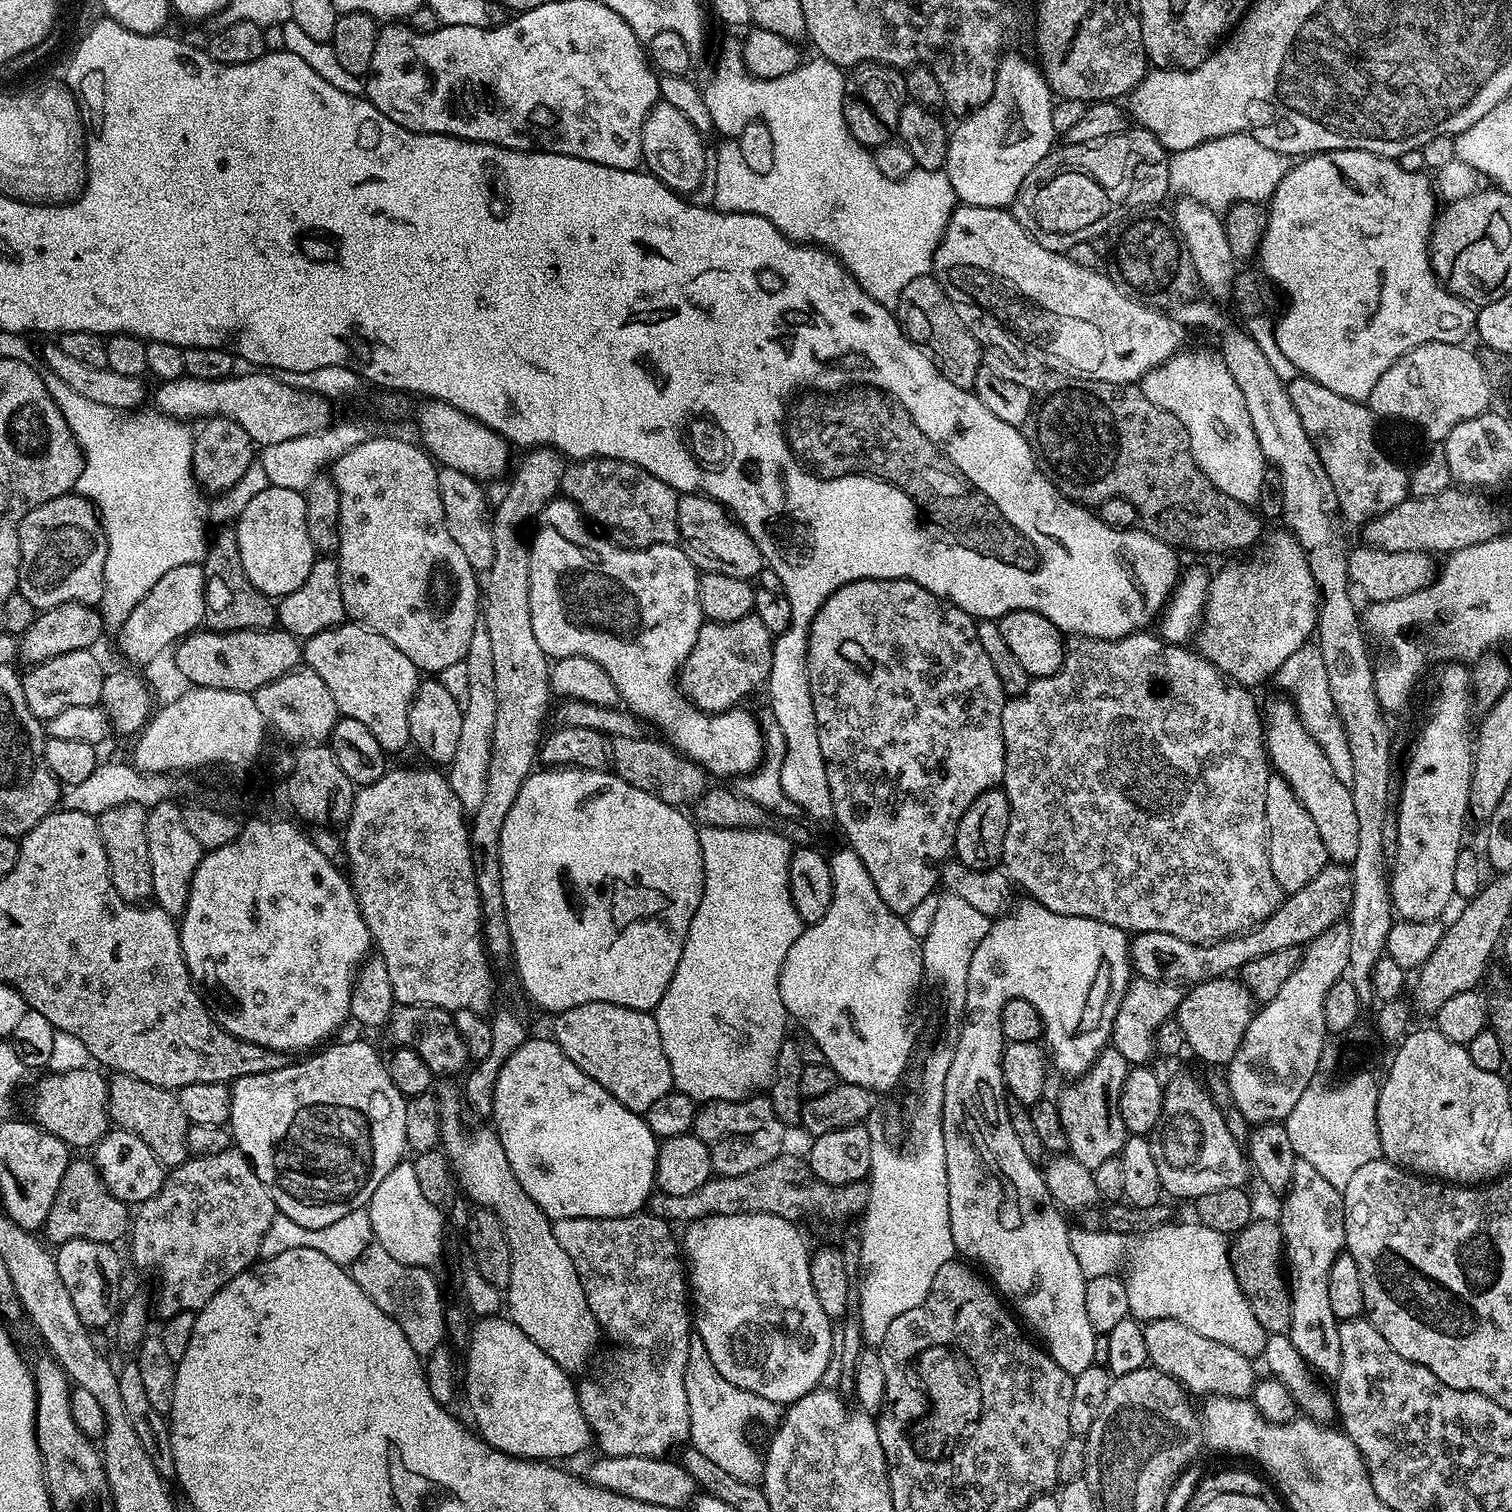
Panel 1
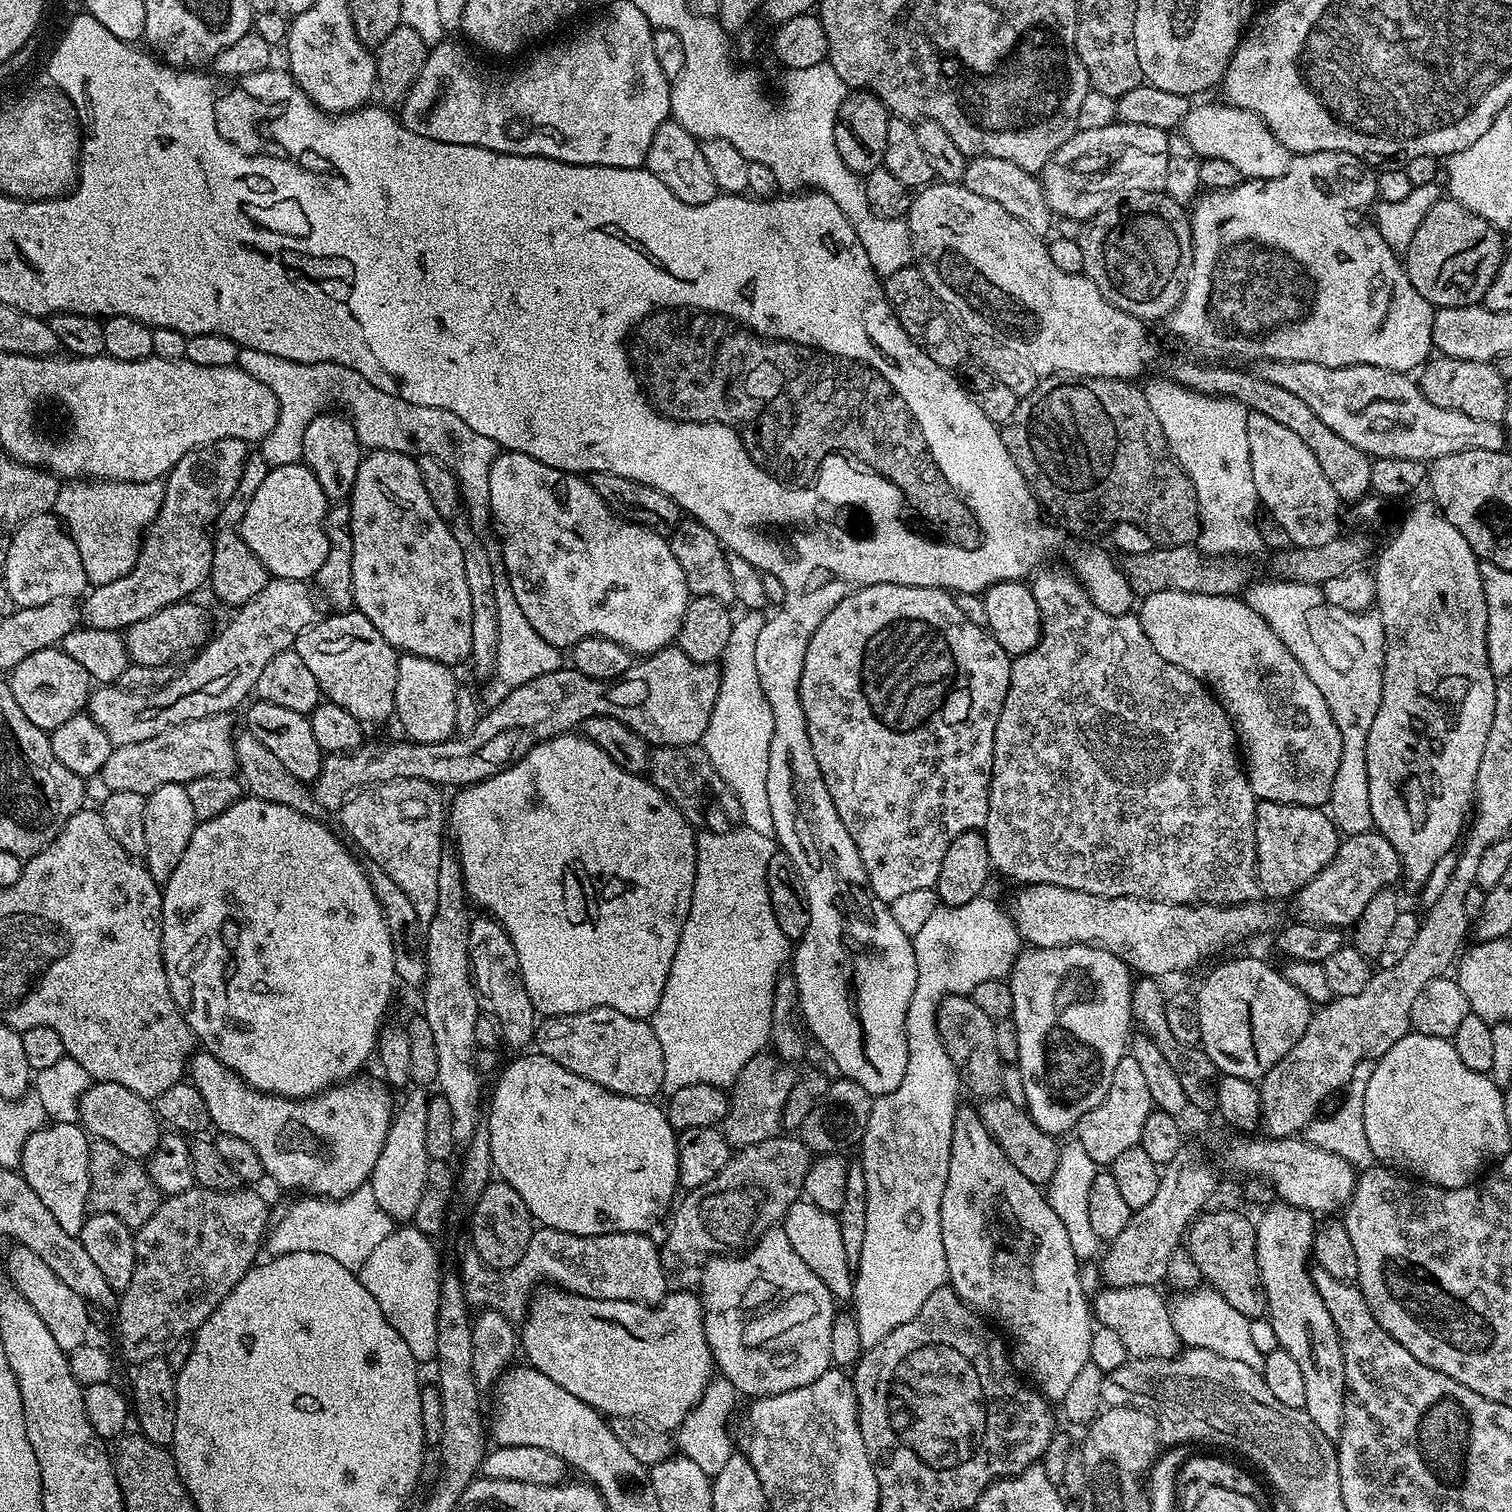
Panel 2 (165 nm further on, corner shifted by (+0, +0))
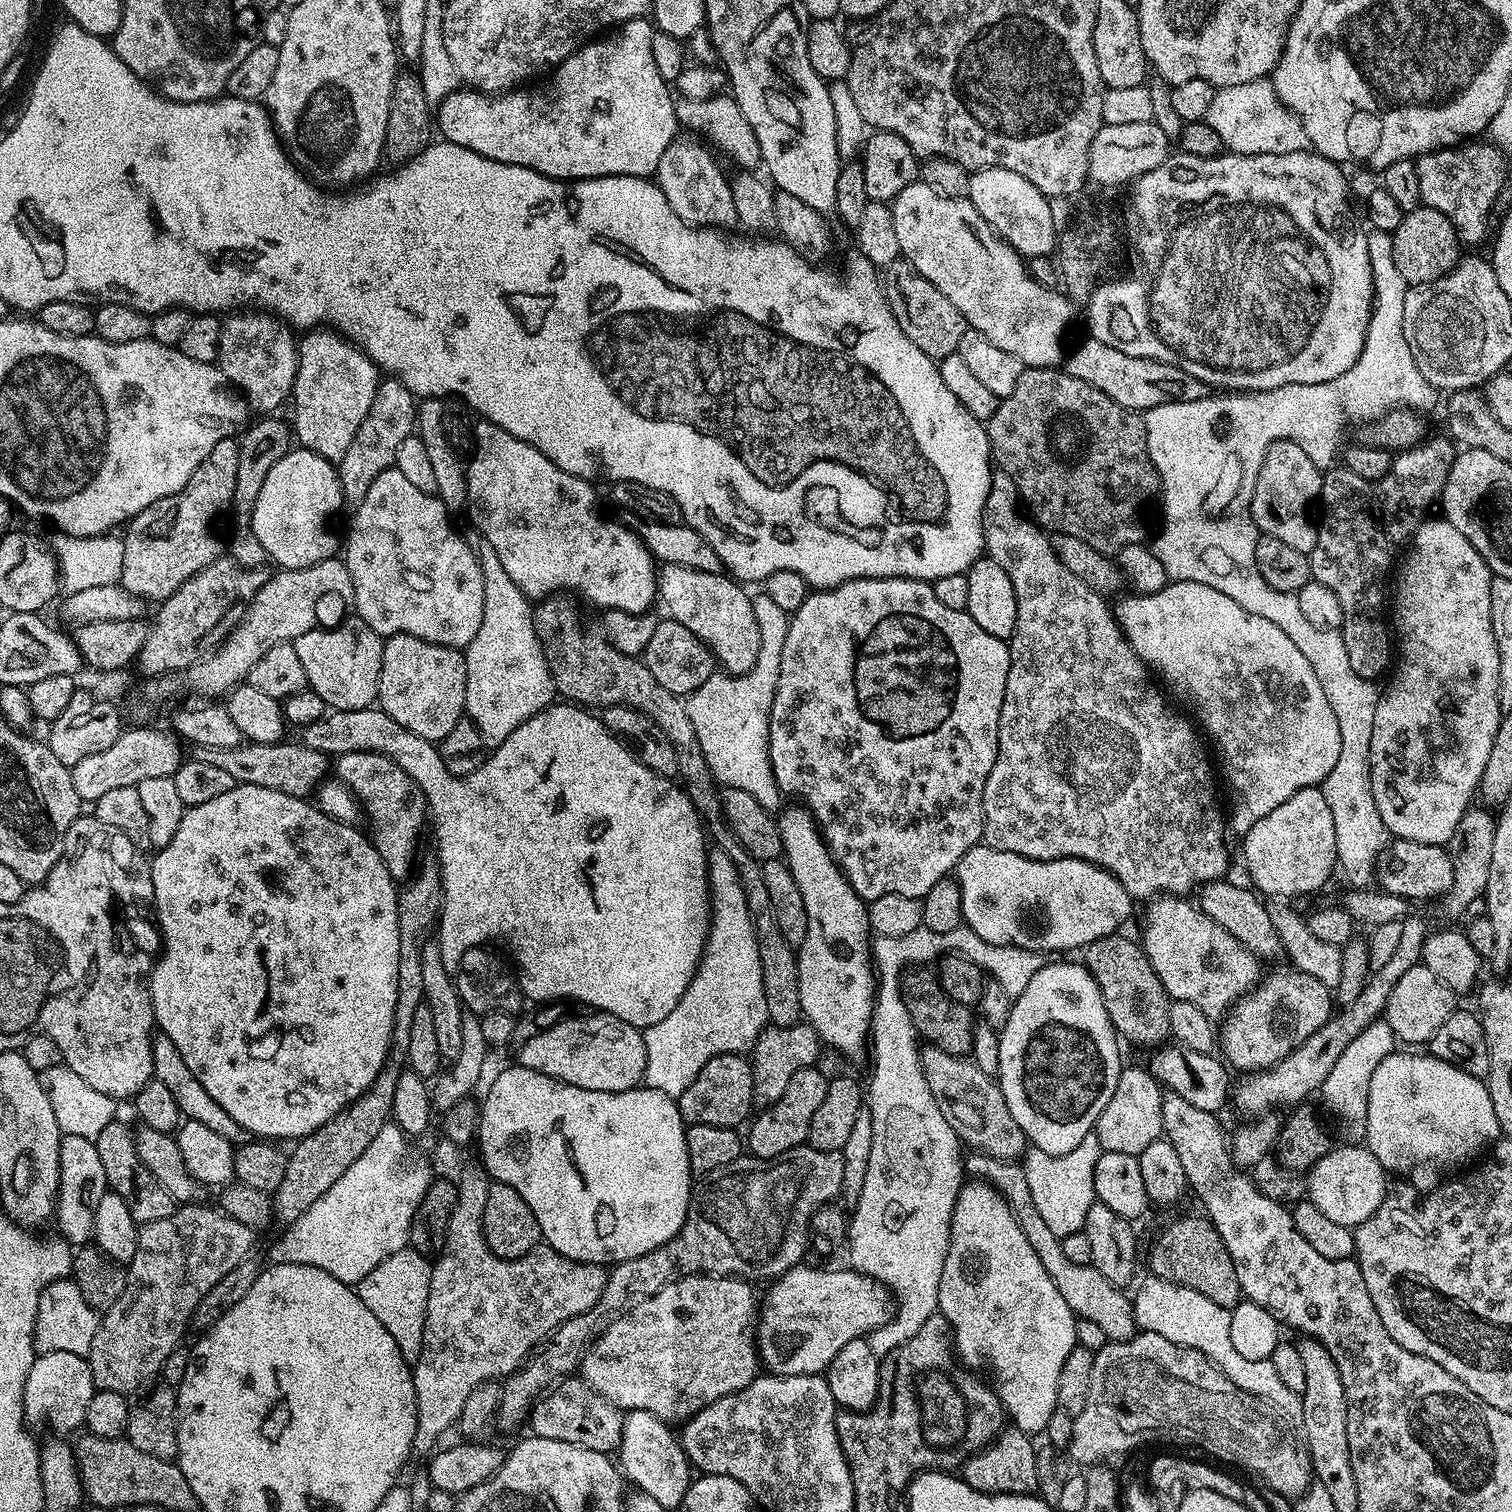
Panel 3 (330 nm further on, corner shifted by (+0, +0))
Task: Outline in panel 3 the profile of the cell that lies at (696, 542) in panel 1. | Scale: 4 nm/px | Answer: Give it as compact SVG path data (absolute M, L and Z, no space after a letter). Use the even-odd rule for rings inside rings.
M660 564L656 578L659 603L671 619L682 622L712 651L716 663L725 673L740 676L754 666L758 658L760 635L754 619L752 596L744 593L731 575L718 572L690 570L677 564Z

